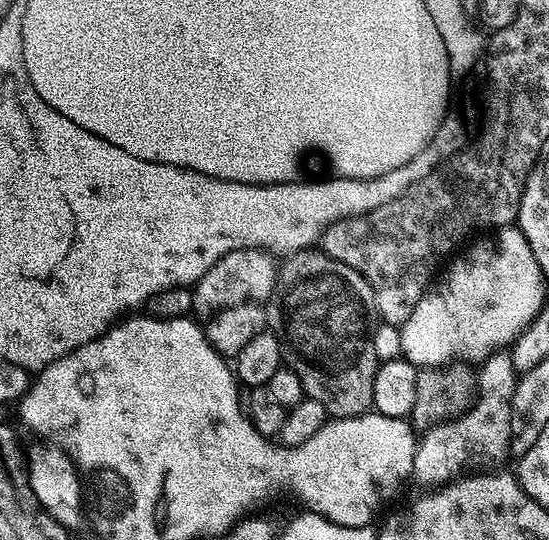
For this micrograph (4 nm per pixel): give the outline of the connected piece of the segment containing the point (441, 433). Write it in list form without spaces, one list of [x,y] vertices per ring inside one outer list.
[[[480,402],[469,414],[461,413],[451,420],[437,421],[437,426],[432,426],[420,438],[416,451],[410,454],[410,474],[420,482],[432,482],[431,484],[443,484],[451,482],[457,476],[465,472],[476,472],[481,468],[496,468],[504,458],[508,450],[508,437],[512,434],[512,426],[500,413],[504,406],[500,402]]]

